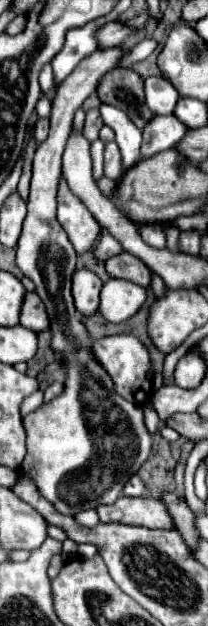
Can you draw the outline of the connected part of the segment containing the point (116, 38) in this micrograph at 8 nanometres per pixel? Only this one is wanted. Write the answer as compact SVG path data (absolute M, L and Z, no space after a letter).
M108 22L106 26L100 26L94 32L94 36L98 38L98 48L110 48L110 46L124 44L130 32L132 32L132 28L126 28L120 22Z

